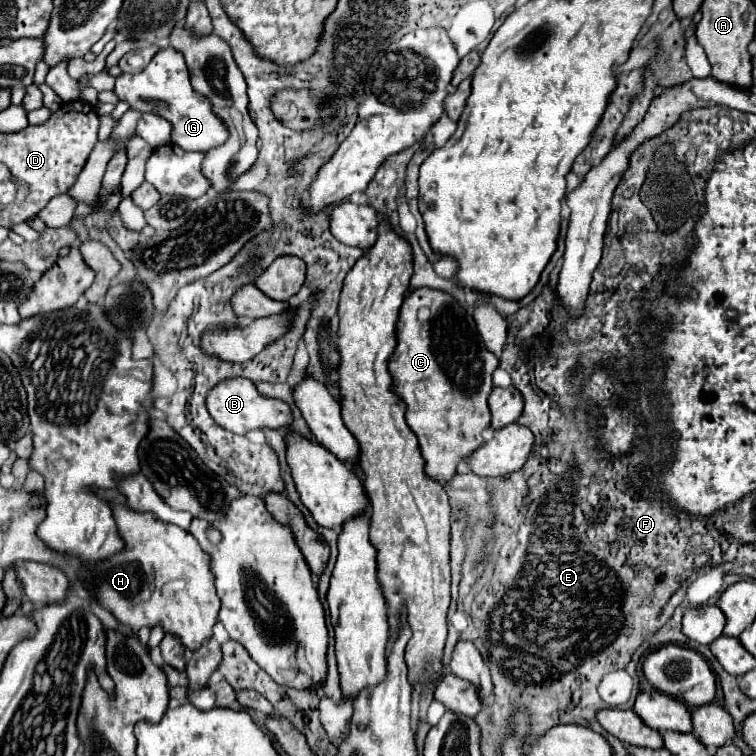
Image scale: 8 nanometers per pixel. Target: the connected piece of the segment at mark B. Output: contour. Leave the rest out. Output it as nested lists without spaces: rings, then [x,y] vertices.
[[[245,377],[227,379],[227,381],[219,383],[215,389],[211,389],[207,395],[207,409],[209,409],[211,417],[223,429],[233,431],[237,435],[245,435],[255,429],[281,429],[281,427],[293,425],[293,413],[291,413],[289,405],[281,399],[261,395],[257,385]]]

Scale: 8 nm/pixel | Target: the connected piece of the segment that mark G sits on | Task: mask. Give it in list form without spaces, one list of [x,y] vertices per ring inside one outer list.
[[[173,47],[161,49],[141,73],[123,73],[121,77],[117,77],[115,93],[121,101],[127,101],[131,109],[139,109],[143,113],[157,113],[165,117],[173,125],[171,141],[185,151],[209,151],[227,139],[227,127],[219,117],[211,113],[209,99],[193,91],[189,83],[185,57]]]

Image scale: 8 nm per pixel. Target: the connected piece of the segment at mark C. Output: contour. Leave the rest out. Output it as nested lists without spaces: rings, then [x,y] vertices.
[[[427,287],[411,291],[411,295],[403,301],[395,335],[397,347],[389,359],[389,371],[393,377],[391,391],[407,405],[405,419],[419,439],[427,477],[439,483],[447,483],[455,477],[459,461],[469,457],[477,447],[485,443],[483,431],[491,427],[487,397],[493,389],[491,375],[499,365],[499,359],[485,349],[473,317],[461,309],[449,293]]]

